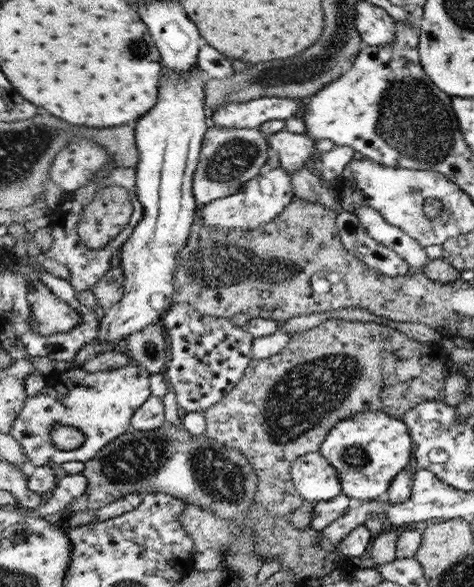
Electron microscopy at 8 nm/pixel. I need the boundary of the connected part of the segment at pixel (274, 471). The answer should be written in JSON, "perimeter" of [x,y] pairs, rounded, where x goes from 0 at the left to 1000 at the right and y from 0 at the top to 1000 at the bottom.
{"perimeter":[[[724,543],[686,545],[681,550],[662,557],[654,564],[624,567],[620,574],[580,605],[549,613],[534,612],[523,622],[521,634],[515,642],[508,642],[504,654],[496,656],[470,680],[456,690],[449,690],[430,702],[432,717],[437,721],[435,738],[454,751],[466,753],[466,758],[481,760],[487,765],[504,765],[508,772],[523,780],[534,799],[542,804],[542,813],[549,813],[549,833],[542,835],[540,850],[542,860],[551,860],[559,867],[563,877],[610,877],[618,874],[639,857],[641,848],[624,833],[622,823],[616,819],[614,796],[631,777],[641,777],[646,772],[673,768],[675,758],[684,755],[700,727],[707,727],[719,716],[736,712],[745,705],[774,698],[808,700],[829,705],[835,712],[850,714],[863,700],[895,683],[914,683],[922,680],[922,673],[935,663],[935,629],[939,629],[939,605],[926,605],[926,584],[897,584],[863,576],[859,569],[835,564],[825,554],[814,555],[795,552],[793,549],[749,549]]]}

